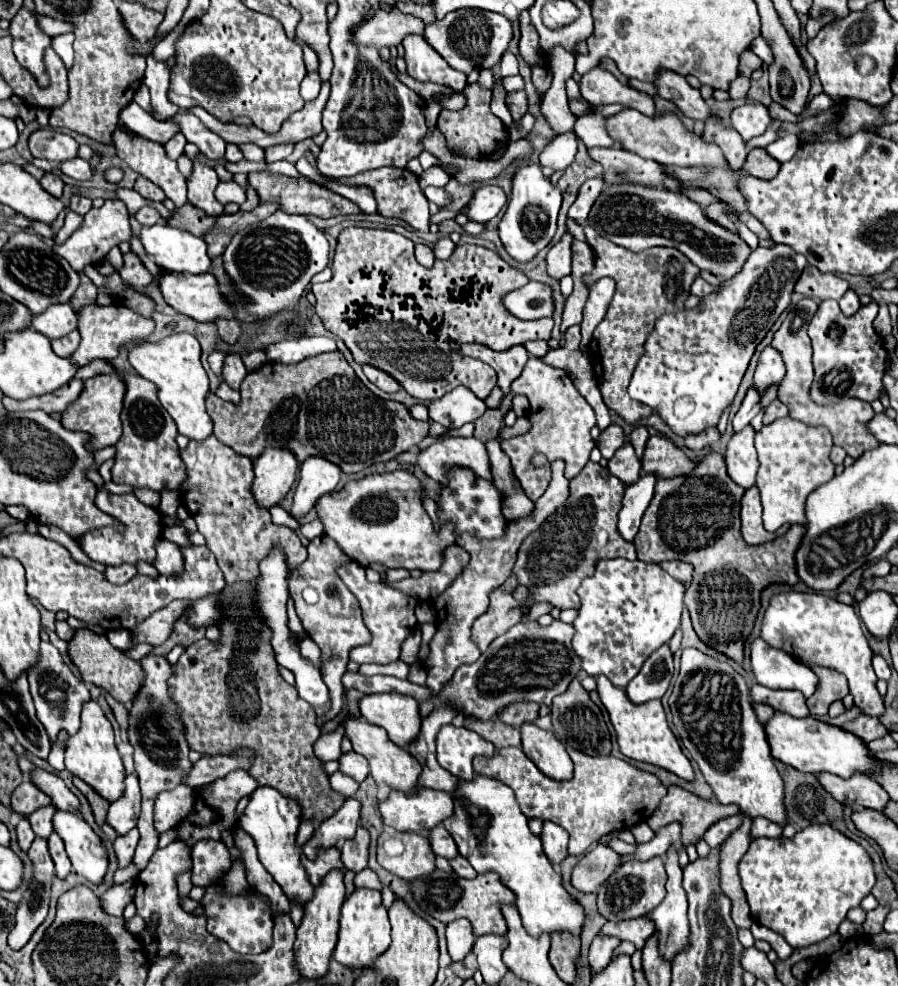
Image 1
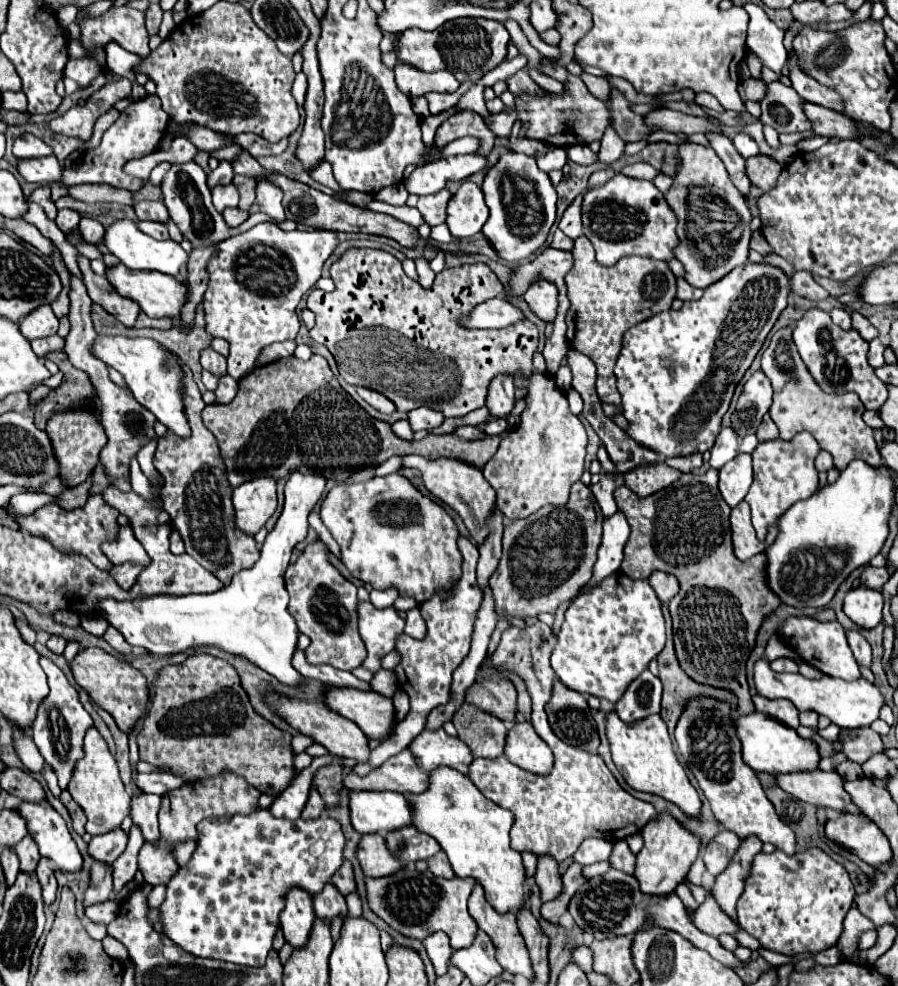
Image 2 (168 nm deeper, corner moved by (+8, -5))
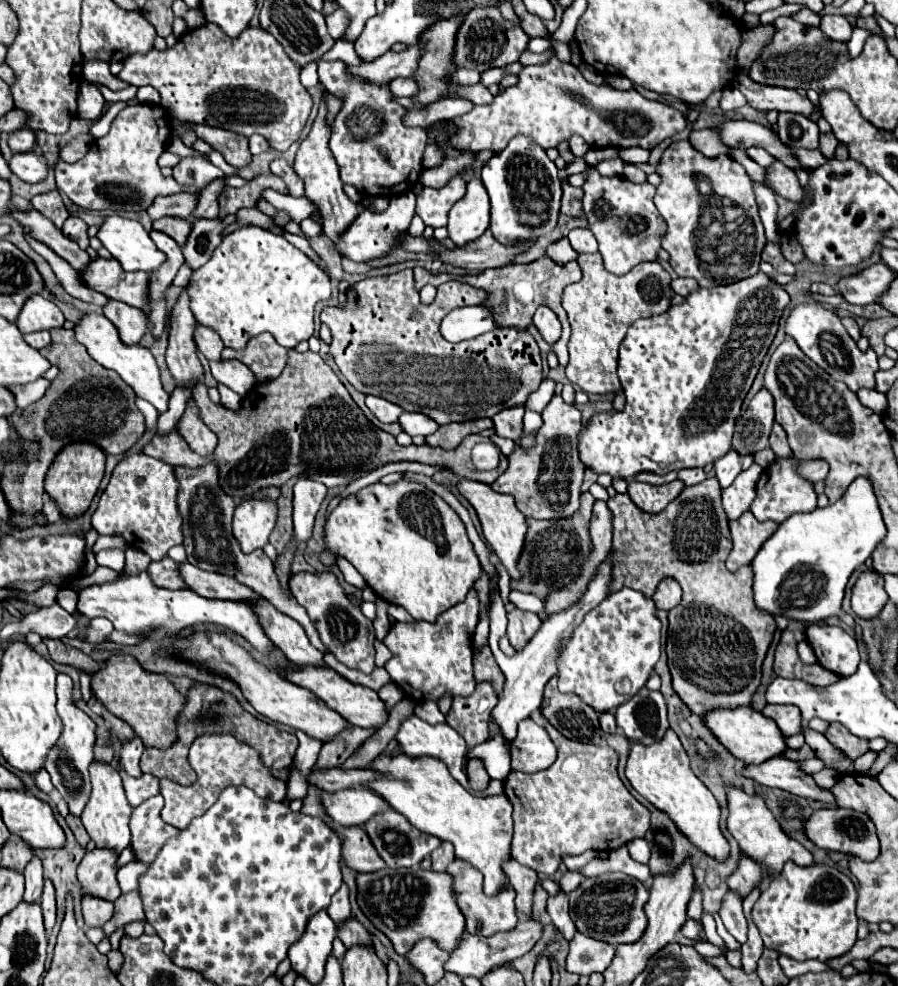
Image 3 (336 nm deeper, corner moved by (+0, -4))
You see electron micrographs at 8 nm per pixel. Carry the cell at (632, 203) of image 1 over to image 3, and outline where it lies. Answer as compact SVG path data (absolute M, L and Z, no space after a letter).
M588 168L586 170L586 182L582 186L584 190L584 212L588 216L588 226L592 230L592 234L598 240L598 252L604 258L604 266L608 272L622 276L624 272L630 272L630 268L634 268L640 262L648 262L648 260L656 260L656 252L660 250L660 214L652 202L656 188L648 182L644 184L634 184L630 180L626 180L624 176L602 176L596 168Z

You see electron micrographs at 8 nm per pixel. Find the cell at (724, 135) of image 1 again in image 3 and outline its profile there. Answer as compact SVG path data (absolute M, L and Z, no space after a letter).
M680 140L664 150L656 172L662 182L654 204L666 220L662 248L670 254L674 272L694 278L702 288L734 284L754 276L766 238L752 180L744 166L730 156L706 158L688 140Z

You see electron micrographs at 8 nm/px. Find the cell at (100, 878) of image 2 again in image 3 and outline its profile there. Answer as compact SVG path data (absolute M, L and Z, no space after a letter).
M86 896L82 898L82 914L84 914L84 922L90 928L100 928L104 926L114 912L114 904L108 900L100 900L100 898L92 898Z

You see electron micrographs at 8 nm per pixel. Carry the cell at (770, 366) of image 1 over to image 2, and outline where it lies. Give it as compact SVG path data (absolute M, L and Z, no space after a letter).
M758 369L746 381L742 397L738 399L736 413L732 413L732 427L738 433L738 437L754 433L758 429L762 417L770 409L770 403L772 403L770 379L766 377L766 373Z

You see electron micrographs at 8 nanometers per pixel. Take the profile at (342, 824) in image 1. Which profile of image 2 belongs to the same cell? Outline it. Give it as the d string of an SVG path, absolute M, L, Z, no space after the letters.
M264 809L250 815L234 815L232 819L206 819L198 825L198 833L196 851L188 867L180 867L166 885L166 901L160 907L164 935L192 955L250 967L264 965L272 949L272 939L280 925L278 915L284 907L284 893L290 887L302 887L312 895L320 893L342 865L342 849L346 843L340 823L332 817L284 821L270 817Z

